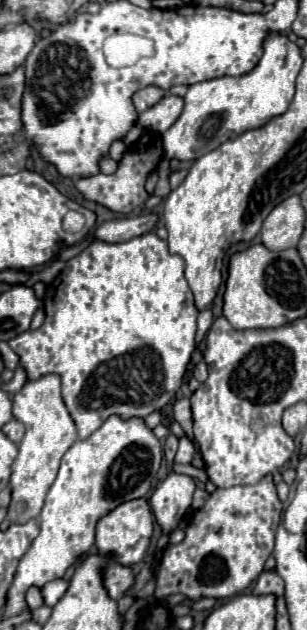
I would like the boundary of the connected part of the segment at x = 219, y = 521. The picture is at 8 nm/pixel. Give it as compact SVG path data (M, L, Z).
M267 475L261 483L249 487L215 489L209 495L207 503L193 515L191 523L187 525L185 539L179 545L167 545L155 579L157 583L155 597L163 599L173 593L183 593L189 599L199 599L199 597L225 599L245 591L259 577L267 557L273 553L275 531L277 531L277 523L281 521L281 507L283 503L279 501L273 475Z

